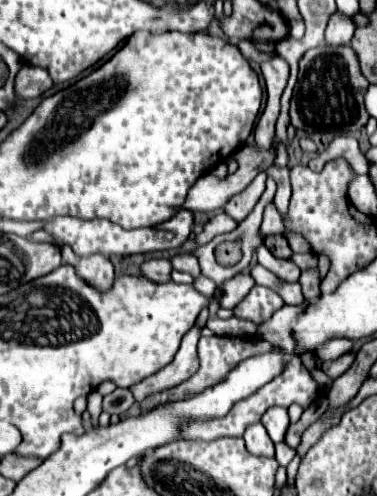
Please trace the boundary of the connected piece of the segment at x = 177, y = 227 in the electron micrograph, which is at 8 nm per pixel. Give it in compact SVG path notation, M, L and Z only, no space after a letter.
M180 209L176 215L172 215L168 221L156 225L156 227L140 227L140 229L122 229L116 223L108 223L106 219L50 219L46 223L46 231L56 237L56 245L68 243L78 255L90 255L90 253L102 253L102 255L132 255L132 253L150 253L150 251L164 251L164 249L174 249L180 247L194 223L194 213Z

